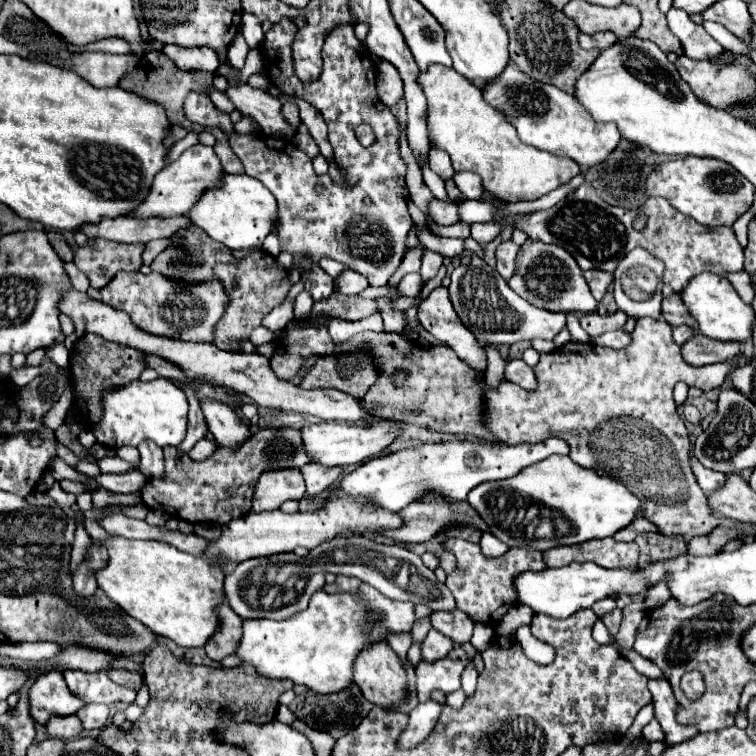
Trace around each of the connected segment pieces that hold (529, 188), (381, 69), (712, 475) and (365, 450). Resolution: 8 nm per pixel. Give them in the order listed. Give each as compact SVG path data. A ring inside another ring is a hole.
M432 64L418 76L428 100L428 138L434 148L448 152L456 172L468 170L482 178L482 186L506 202L536 200L566 184L580 172L570 158L558 158L520 142L504 116L484 102L480 88L464 80L454 68Z
M382 60L378 66L378 78L376 78L378 96L386 106L394 106L404 96L404 82L400 80L400 74L388 60Z
M690 450L690 464L692 464L692 472L694 472L694 476L696 476L700 488L702 488L706 494L712 492L712 490L716 490L718 486L724 484L726 476L724 476L722 472L716 472L716 470L708 470L708 468L704 468L704 466L700 464L700 460L696 460L696 456L694 456L692 450Z
M320 422L316 426L302 428L302 444L304 444L304 450L308 452L310 462L316 462L322 466L348 466L348 464L364 462L376 456L380 450L384 450L396 436L398 436L398 430L390 424L348 426L348 424L336 424L336 422Z

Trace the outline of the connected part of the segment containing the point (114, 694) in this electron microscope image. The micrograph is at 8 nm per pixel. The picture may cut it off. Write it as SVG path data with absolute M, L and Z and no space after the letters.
M64 670L64 680L68 684L68 690L74 696L80 696L80 700L88 702L100 702L100 704L112 704L116 700L124 702L134 702L136 700L136 690L122 688L114 684L106 672L80 672L80 670Z

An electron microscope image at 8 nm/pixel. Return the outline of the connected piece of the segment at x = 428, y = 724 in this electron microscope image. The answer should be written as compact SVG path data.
M428 700L424 704L418 704L408 714L410 722L408 722L406 730L402 732L402 736L398 740L398 746L400 748L412 748L412 746L420 744L432 732L432 728L436 726L442 708L444 706L440 702L436 702L436 700Z

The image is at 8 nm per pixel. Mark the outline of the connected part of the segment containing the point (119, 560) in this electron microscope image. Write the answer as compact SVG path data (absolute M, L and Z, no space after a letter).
M108 536L102 540L102 546L108 550L108 564L104 568L94 570L94 578L98 582L98 588L108 594L128 616L140 620L144 626L148 626L154 634L166 636L174 640L178 646L192 648L192 646L204 646L206 640L214 634L218 628L216 618L216 606L224 602L224 572L220 566L194 558L190 554L184 554L170 544L154 542L154 540L130 540L124 536Z

